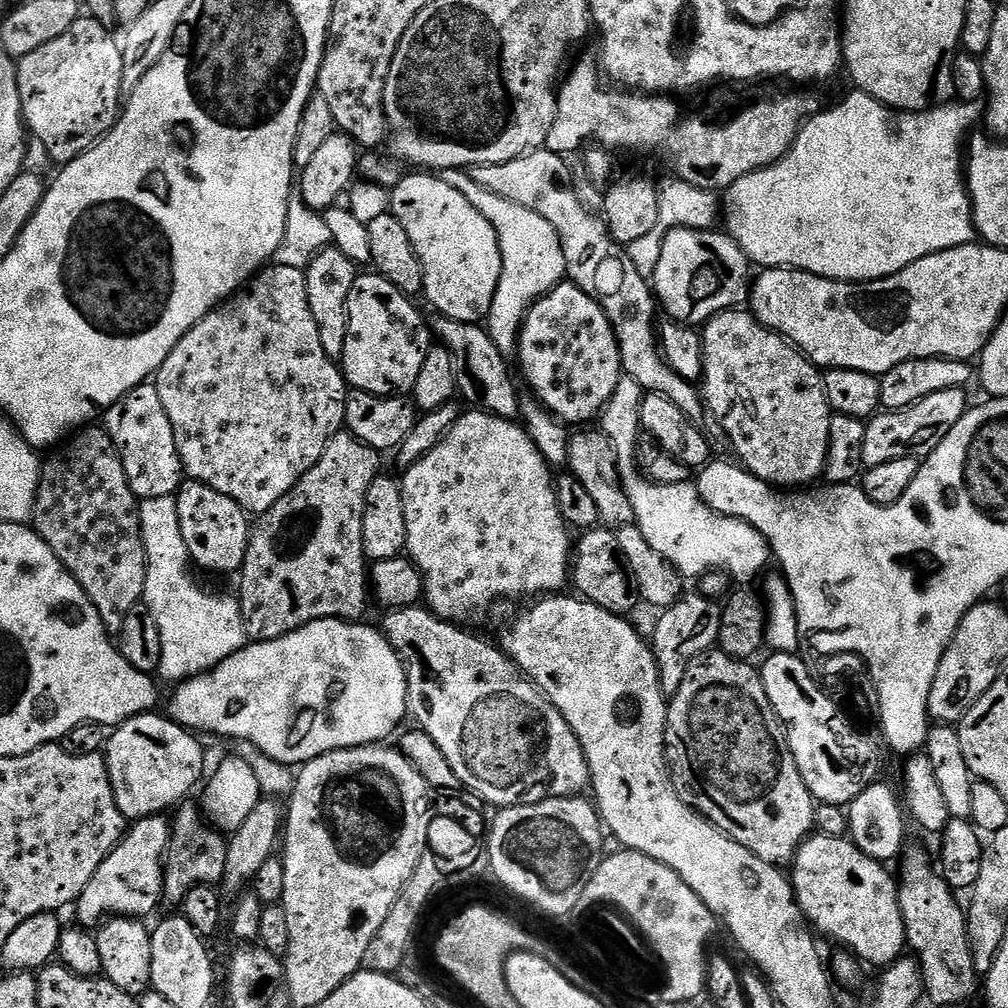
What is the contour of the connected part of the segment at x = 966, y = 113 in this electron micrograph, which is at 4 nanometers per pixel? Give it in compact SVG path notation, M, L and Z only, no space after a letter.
M852 90L852 93L849 94L848 97L845 98L841 104L836 104L833 108L828 108L825 112L820 112L817 116L812 116L803 121L800 125L800 130L796 134L796 140L793 141L791 145L789 145L787 152L781 160L776 160L773 164L768 164L764 168L760 168L757 172L751 172L750 174L746 174L742 178L738 178L738 182L734 182L726 189L723 193L722 200L726 208L726 220L728 216L728 228L726 227L727 235L731 236L733 240L739 244L740 249L743 250L744 253L747 254L749 261L753 265L760 264L759 267L761 269L766 268L799 268L802 272L809 272L810 274L814 274L815 276L825 276L826 278L830 278L831 280L846 280L849 282L863 282L866 280L881 280L882 278L886 278L887 276L893 276L894 274L898 274L902 270L906 270L906 266L910 266L914 262L918 262L918 258L926 258L930 254L934 254L935 252L941 252L942 250L946 250L947 248L957 248L958 246L962 246L963 244L973 243L977 239L978 233L976 231L976 225L972 222L972 205L970 203L970 197L968 195L968 190L966 187L966 176L962 171L962 145L965 143L966 135L964 136L964 131L967 130L968 127L971 126L972 123L975 122L976 119L981 119L982 116L982 108L979 103L976 102L956 102L958 104L952 104L953 102L944 102L939 106L929 106L924 109L923 112L906 112L903 114L893 114L889 109L885 108L883 104L879 104L879 102L873 98L870 94L866 94L865 92L861 92L859 90Z

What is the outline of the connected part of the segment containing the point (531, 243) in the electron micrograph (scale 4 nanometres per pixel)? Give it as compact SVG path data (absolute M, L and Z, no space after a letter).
M446 168L443 169L442 179L458 189L486 217L490 226L496 228L496 237L500 243L501 274L486 327L490 338L494 338L500 351L505 354L511 353L516 347L520 326L524 322L524 313L539 296L546 295L553 286L565 279L560 239L554 226L550 226L550 222L542 218L542 214L538 214L526 204L507 200L491 192L489 188L476 184L467 171Z

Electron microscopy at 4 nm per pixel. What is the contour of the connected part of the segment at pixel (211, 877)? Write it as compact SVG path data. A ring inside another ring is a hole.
M185 803L172 824L172 843L166 857L164 900L179 905L195 884L219 885L228 871L228 845L225 833L216 831L204 819L201 809Z

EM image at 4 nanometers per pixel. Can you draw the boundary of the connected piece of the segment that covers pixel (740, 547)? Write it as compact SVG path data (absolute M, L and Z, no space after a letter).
M627 378L621 379L614 398L608 403L602 413L602 431L608 435L617 450L617 458L620 463L620 475L626 495L629 496L630 505L634 508L636 525L645 536L646 542L680 572L682 577L700 576L711 568L721 568L729 572L736 582L752 582L755 576L760 576L770 564L770 545L768 539L754 526L739 520L737 516L723 516L715 512L706 501L701 500L700 492L691 483L686 484L653 484L638 471L638 448L636 452L636 439L642 436L640 426L640 404L644 401L646 393L638 386L638 382Z

